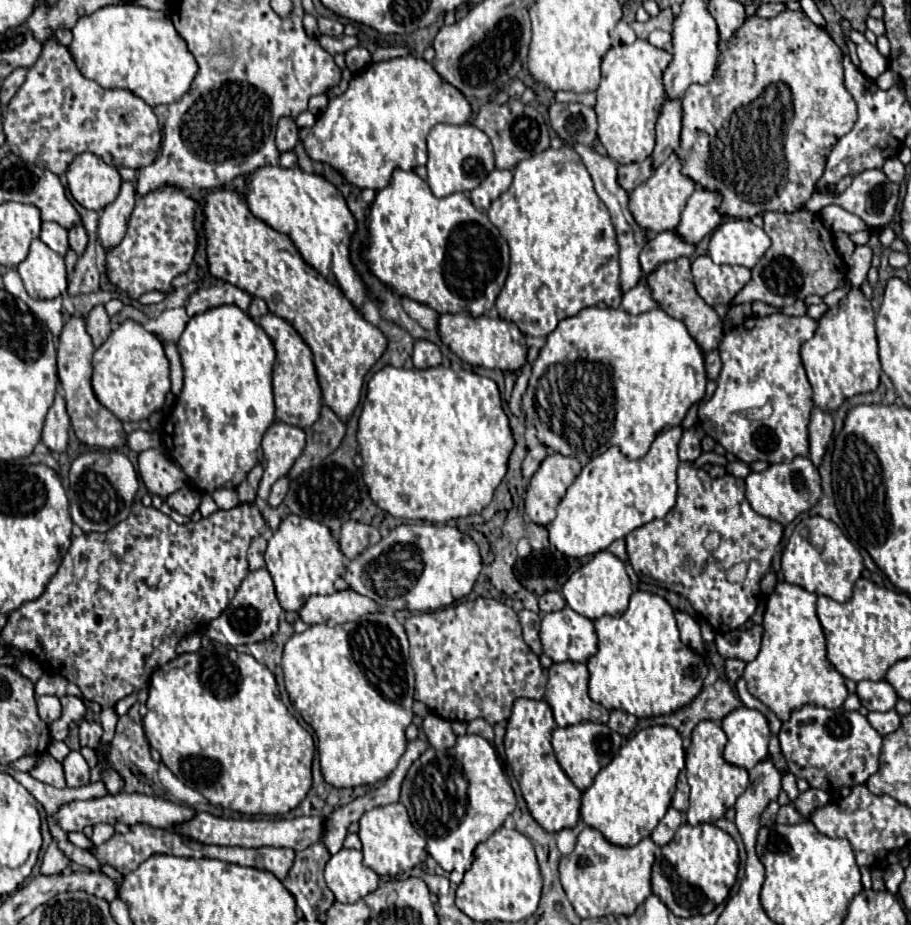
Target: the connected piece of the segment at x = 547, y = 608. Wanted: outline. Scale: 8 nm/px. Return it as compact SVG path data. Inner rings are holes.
M545 592L543 596L539 596L539 608L541 608L543 614L563 610L565 608L565 598L559 592Z

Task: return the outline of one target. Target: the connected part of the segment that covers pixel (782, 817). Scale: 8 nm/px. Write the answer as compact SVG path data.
M787 804L787 806L779 808L779 812L777 812L777 824L797 824L797 822L801 822L801 816L793 808L793 804Z

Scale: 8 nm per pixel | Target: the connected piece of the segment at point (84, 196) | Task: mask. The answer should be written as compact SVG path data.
M79 154L67 170L67 186L73 198L89 210L103 210L117 198L121 176L95 154Z

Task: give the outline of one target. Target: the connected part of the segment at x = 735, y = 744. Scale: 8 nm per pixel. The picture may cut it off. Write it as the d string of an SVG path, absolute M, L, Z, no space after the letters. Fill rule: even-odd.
M741 706L725 716L721 728L727 734L723 758L729 764L749 770L767 758L767 742L771 732L767 718L759 710Z

